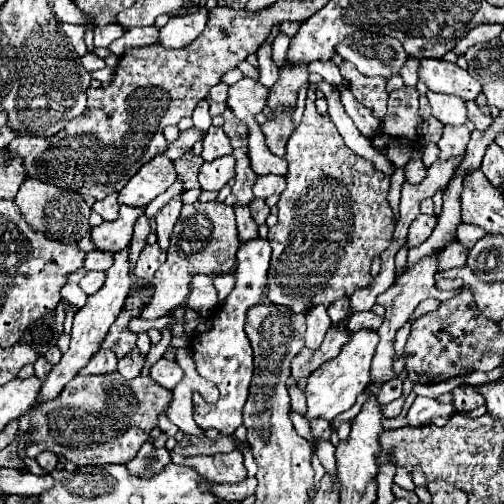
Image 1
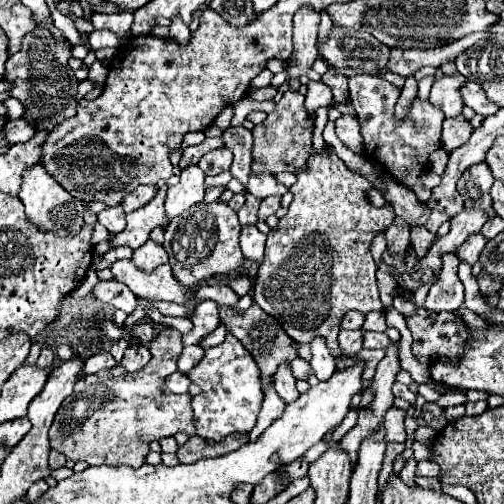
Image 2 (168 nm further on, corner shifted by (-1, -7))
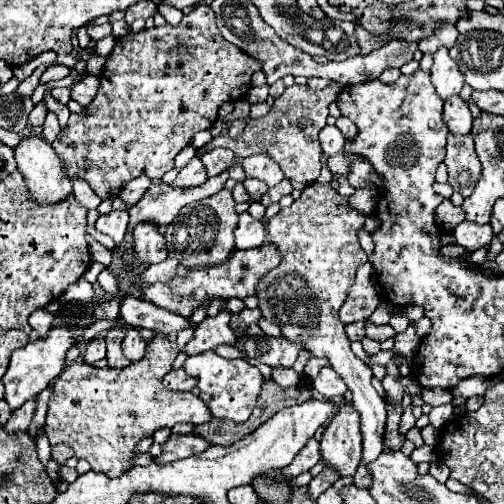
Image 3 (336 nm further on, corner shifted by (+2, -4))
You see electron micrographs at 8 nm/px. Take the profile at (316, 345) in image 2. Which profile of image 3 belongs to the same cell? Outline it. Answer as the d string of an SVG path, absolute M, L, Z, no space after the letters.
M322 368L318 378L312 382L312 386L326 398L336 398L336 396L344 396L346 394L346 384L344 380L338 376L338 372L334 372L332 368Z

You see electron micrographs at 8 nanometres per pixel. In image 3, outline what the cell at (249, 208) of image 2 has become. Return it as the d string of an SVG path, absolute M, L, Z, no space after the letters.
M246 178L242 184L246 186L246 190L248 190L248 194L250 194L252 198L260 198L260 196L264 196L264 194L268 192L268 184L266 184L266 182L262 182L262 180Z

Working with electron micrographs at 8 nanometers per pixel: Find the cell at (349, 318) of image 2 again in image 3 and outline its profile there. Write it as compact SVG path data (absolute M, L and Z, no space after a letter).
M366 262L356 272L356 282L352 284L352 288L340 308L340 320L344 324L366 320L380 302L382 302L380 286L376 284L372 266Z

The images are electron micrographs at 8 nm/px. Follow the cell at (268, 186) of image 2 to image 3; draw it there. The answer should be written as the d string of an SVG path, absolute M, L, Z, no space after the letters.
M256 154L256 156L244 158L242 168L244 168L246 176L260 178L270 186L276 186L276 184L280 184L284 180L284 172L280 170L280 166L266 154Z

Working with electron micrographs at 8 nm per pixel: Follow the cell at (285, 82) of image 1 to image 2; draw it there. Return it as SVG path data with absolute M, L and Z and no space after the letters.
M303 7L303 11L295 13L293 19L293 53L289 61L285 61L285 71L289 75L289 89L299 91L299 77L307 75L313 61L319 57L317 49L317 25L319 13Z

